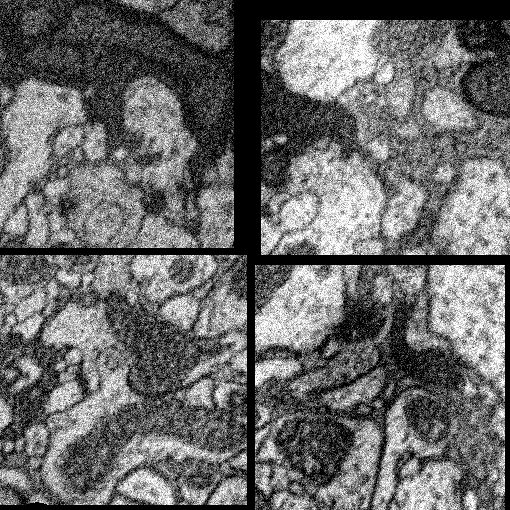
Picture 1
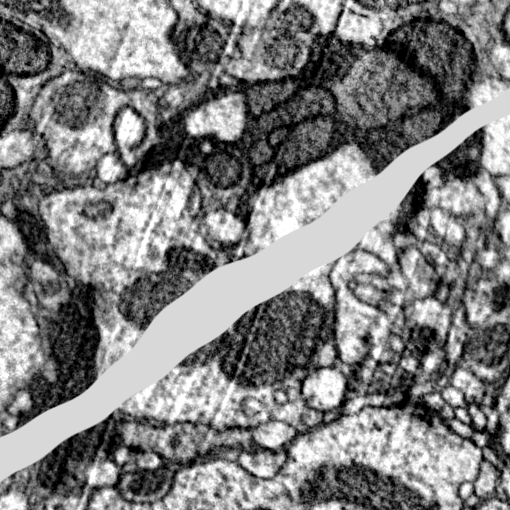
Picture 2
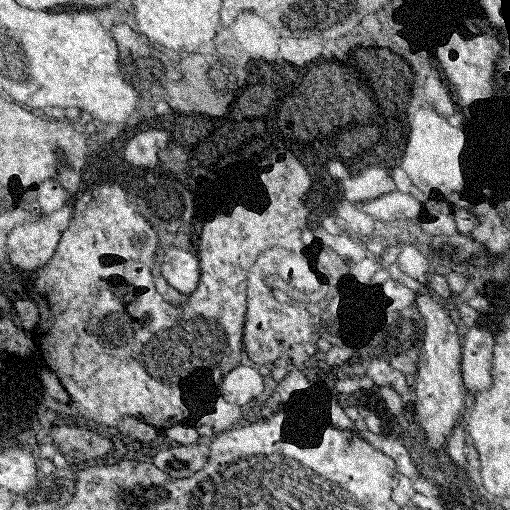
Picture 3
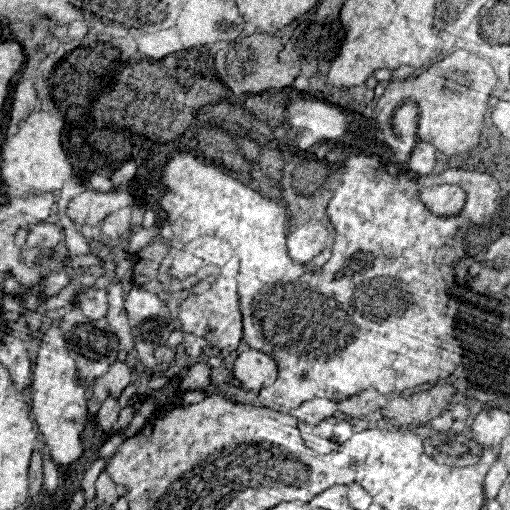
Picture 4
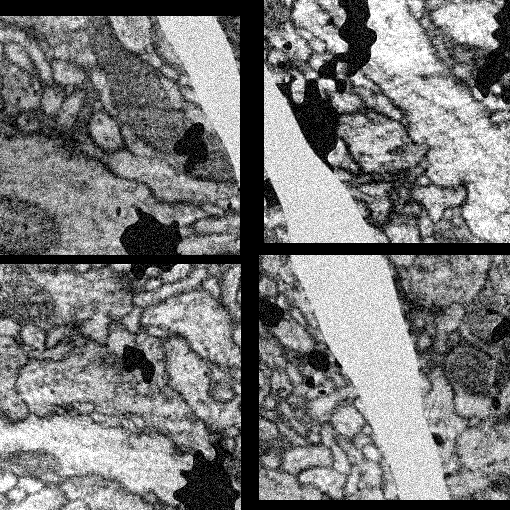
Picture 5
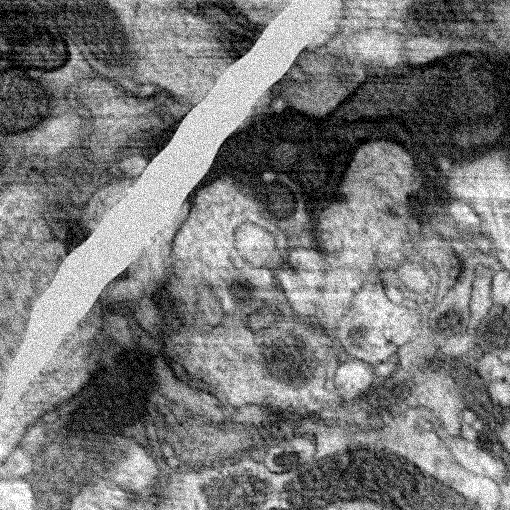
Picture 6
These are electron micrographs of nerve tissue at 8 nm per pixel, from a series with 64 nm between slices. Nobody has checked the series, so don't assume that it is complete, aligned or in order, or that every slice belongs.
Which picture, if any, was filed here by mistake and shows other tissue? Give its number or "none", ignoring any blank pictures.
5

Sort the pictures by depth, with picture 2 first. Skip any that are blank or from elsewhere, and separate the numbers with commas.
2, 4, 3, 6, 1

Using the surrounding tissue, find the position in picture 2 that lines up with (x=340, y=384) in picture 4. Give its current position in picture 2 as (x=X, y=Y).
(x=244, y=412)

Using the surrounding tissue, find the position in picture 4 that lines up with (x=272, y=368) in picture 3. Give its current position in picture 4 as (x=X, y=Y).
(x=222, y=355)

